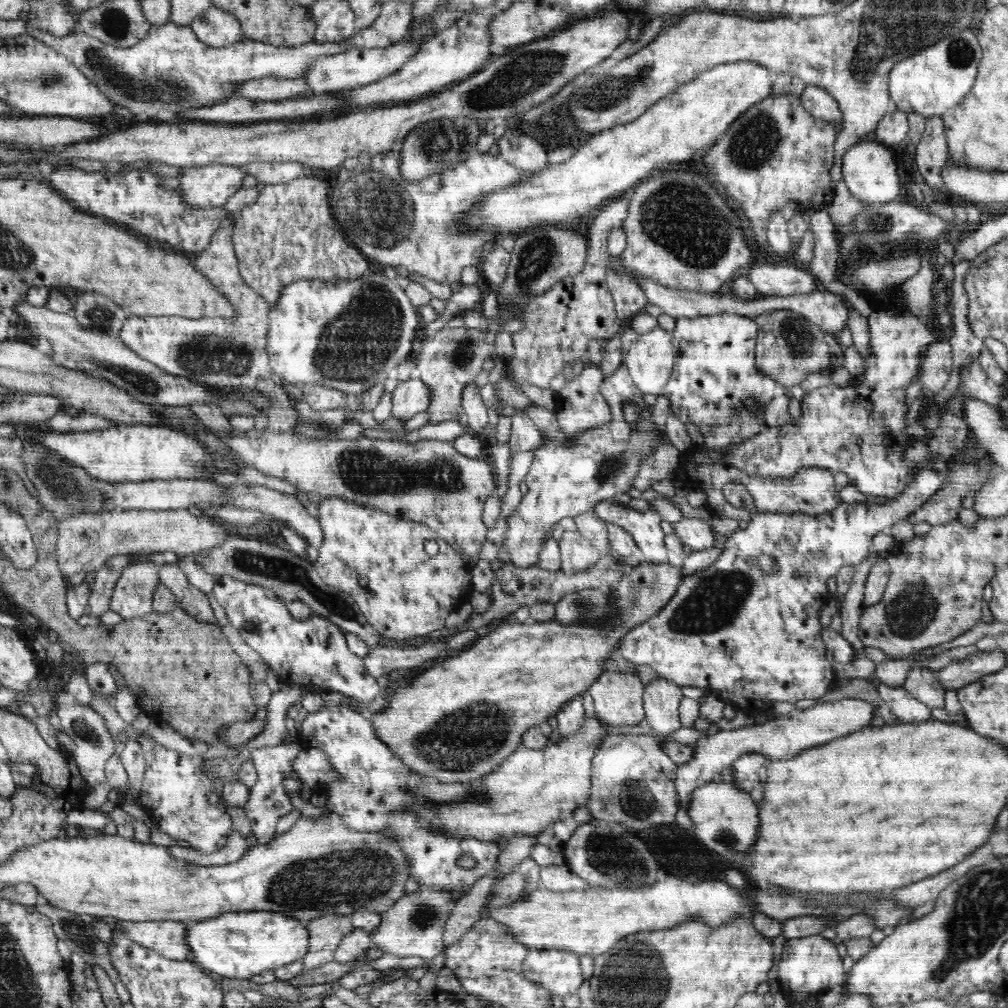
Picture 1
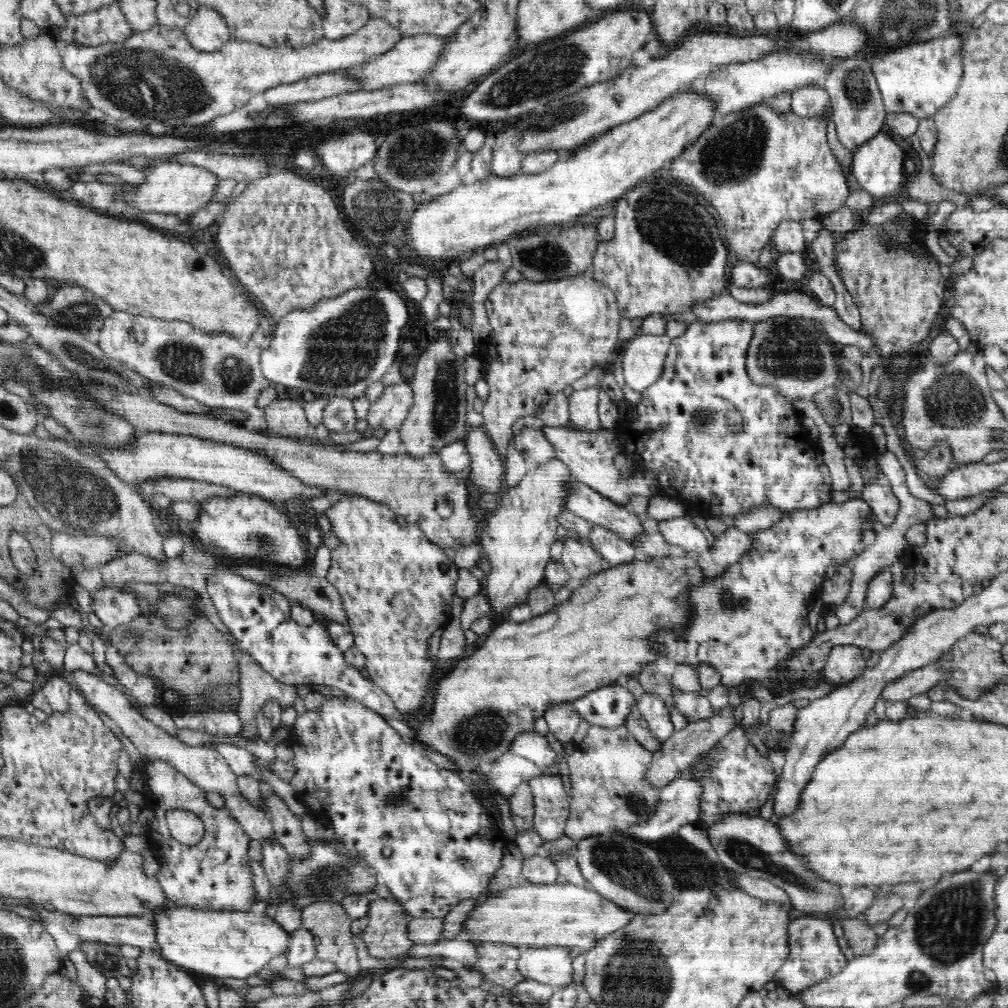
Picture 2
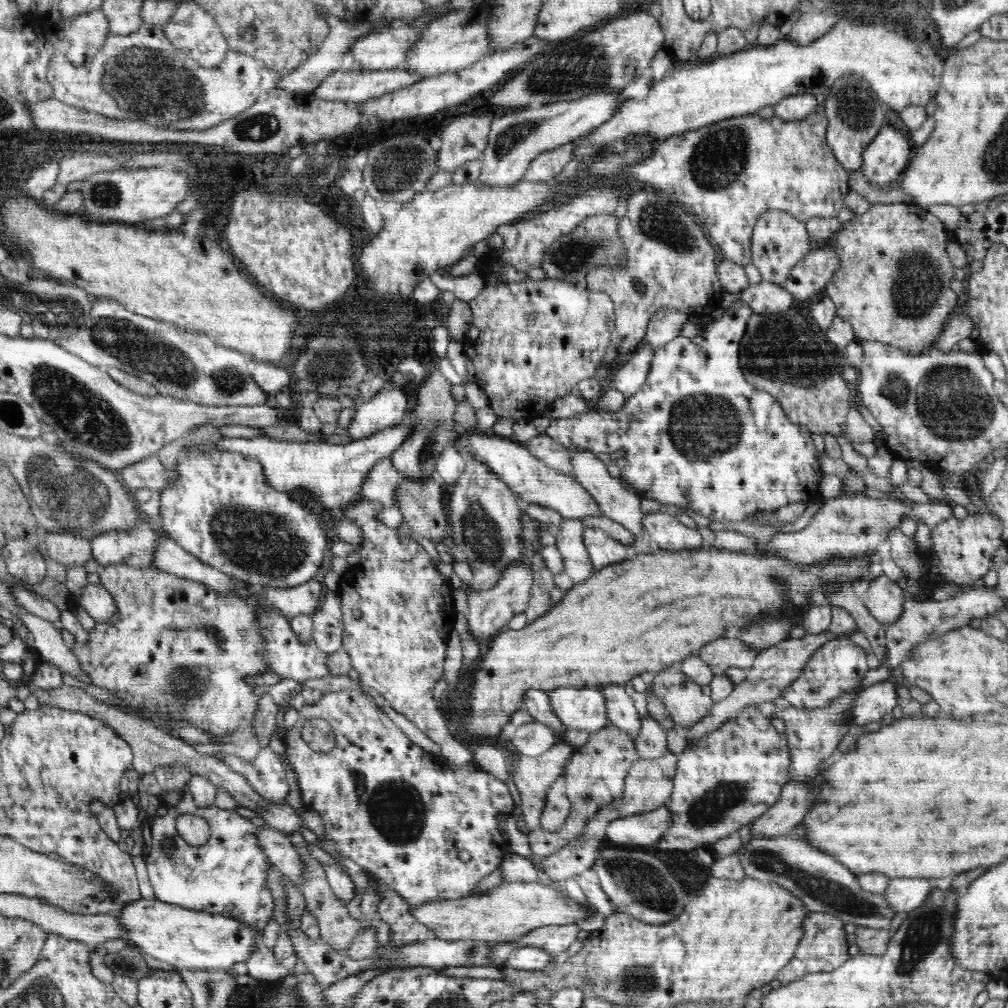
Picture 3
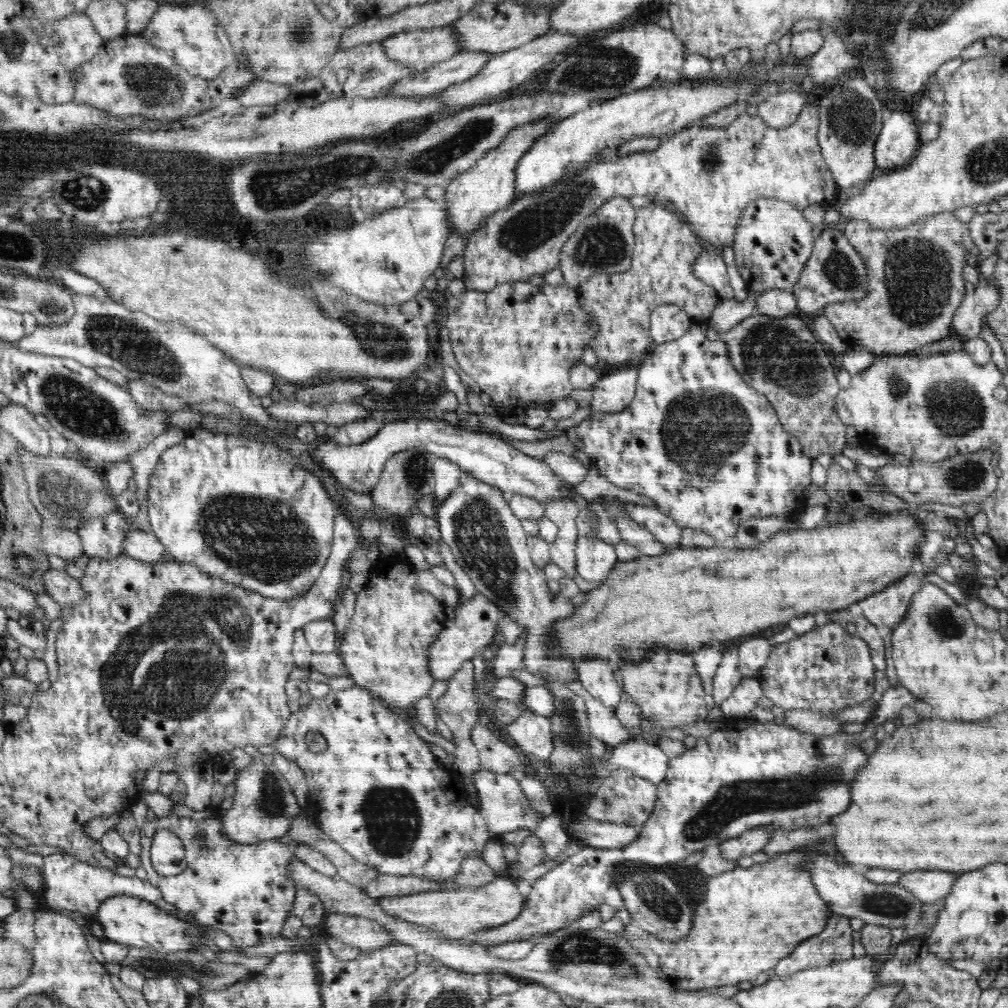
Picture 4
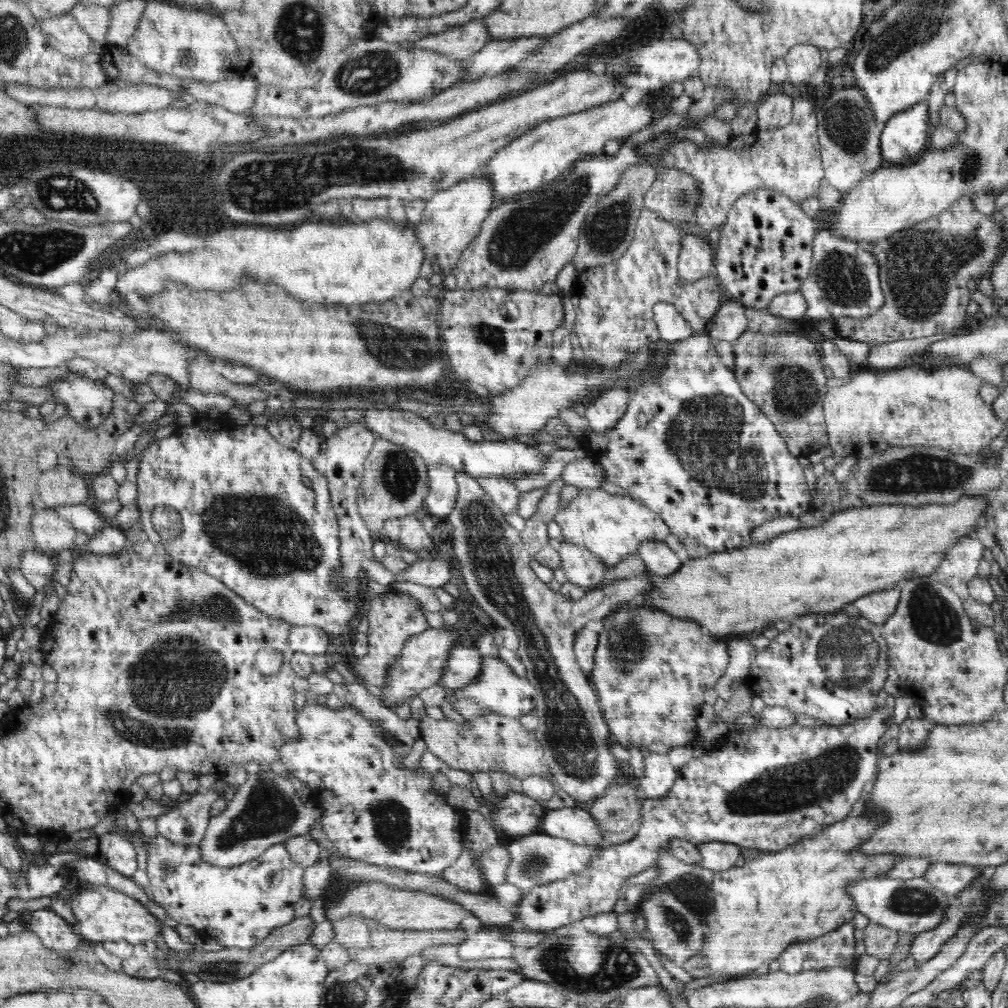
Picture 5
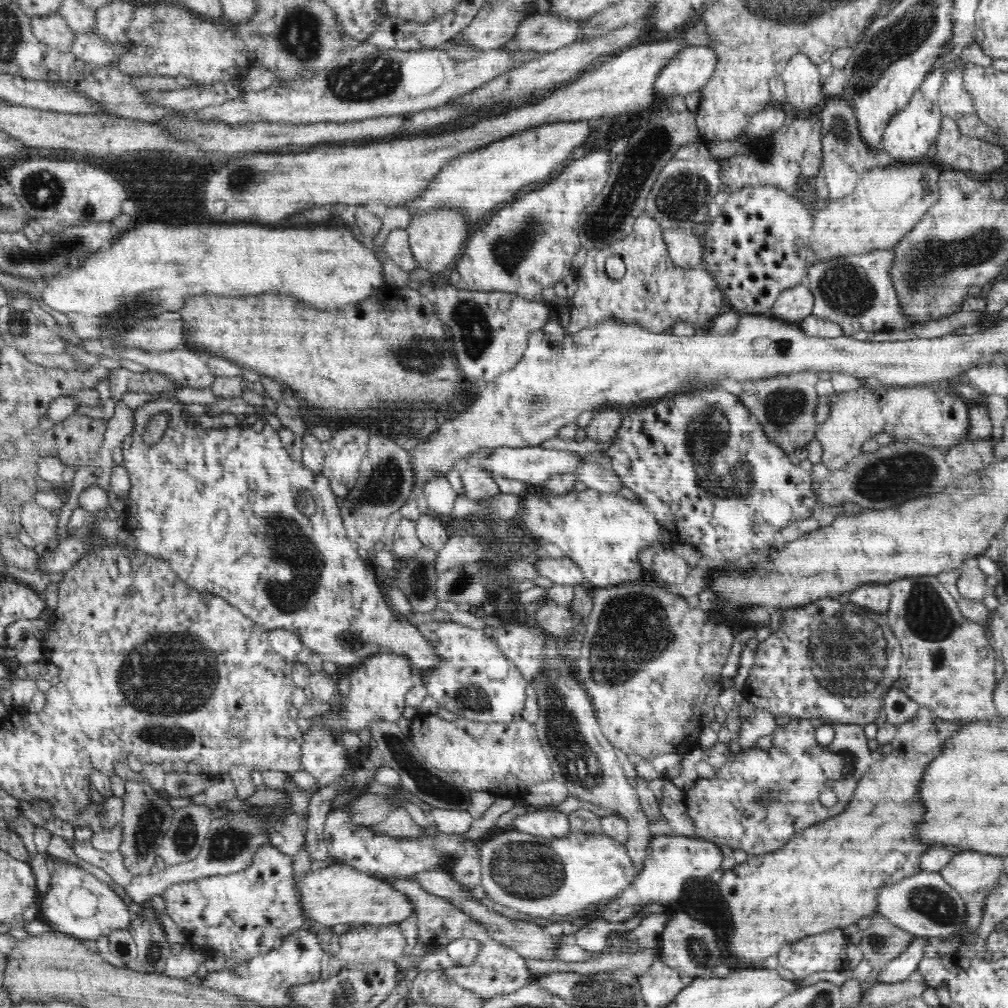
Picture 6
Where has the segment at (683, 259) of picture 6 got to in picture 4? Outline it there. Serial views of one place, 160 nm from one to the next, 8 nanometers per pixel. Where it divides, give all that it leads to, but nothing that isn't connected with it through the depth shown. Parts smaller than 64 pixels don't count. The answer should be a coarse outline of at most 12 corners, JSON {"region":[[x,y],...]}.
{"region":[[703,250],[693,274],[722,298],[735,298],[718,250]]}

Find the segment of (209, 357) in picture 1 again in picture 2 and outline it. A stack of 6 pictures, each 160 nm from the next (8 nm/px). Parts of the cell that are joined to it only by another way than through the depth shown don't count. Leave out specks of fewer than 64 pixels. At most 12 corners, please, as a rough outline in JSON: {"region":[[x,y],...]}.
{"region":[[114,311],[102,352],[204,406],[256,405],[260,334]]}

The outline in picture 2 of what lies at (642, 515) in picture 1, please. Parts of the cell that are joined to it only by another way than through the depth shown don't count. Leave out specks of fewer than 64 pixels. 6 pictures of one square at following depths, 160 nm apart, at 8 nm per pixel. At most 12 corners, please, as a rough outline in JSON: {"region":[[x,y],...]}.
{"region":[[575,479],[566,509],[629,543],[643,516]]}

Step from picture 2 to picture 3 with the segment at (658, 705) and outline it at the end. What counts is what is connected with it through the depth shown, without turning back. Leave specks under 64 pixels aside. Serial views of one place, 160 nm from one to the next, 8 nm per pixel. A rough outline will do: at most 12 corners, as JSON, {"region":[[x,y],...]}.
{"region":[[651,716],[632,739],[646,761],[667,754],[667,734]]}

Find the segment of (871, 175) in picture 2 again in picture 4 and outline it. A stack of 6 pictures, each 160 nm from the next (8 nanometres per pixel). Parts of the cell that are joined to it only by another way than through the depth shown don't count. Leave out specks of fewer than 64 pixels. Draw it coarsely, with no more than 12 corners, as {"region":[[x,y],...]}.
{"region":[[908,108],[888,112],[874,148],[878,172],[902,168],[920,146]]}

